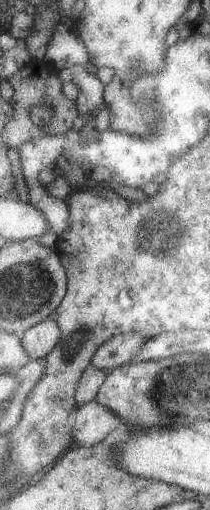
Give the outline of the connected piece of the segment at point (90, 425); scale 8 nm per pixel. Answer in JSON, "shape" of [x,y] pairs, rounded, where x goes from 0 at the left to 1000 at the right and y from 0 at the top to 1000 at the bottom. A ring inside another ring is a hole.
{"shape":[[[448,784],[367,802],[338,829],[348,861],[390,875],[419,875],[486,865],[514,849],[581,833],[586,822],[519,798]]]}

